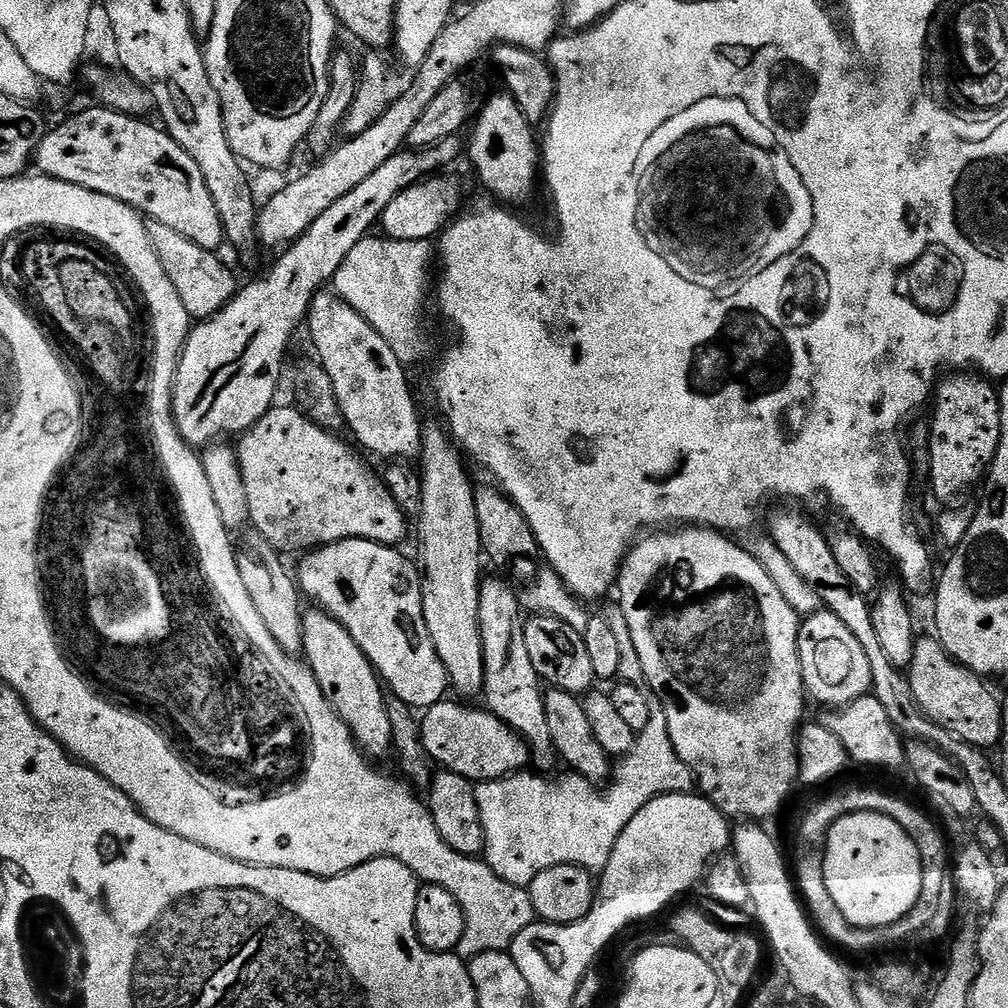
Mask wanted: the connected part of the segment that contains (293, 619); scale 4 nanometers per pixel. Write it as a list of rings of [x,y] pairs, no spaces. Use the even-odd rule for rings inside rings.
[[[252,530],[247,533],[248,537],[244,541],[239,541],[236,561],[238,562],[238,574],[242,574],[242,583],[246,585],[246,591],[250,594],[250,599],[254,602],[254,607],[258,609],[258,614],[262,614],[262,622],[270,629],[270,634],[283,646],[284,651],[289,654],[296,654],[303,649],[302,642],[302,622],[304,621],[305,609],[300,608],[302,593],[297,581],[288,573],[288,568],[284,565],[285,557],[277,552],[262,534]]]

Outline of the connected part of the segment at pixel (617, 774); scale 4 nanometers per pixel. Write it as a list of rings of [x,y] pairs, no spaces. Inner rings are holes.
[[[650,699],[650,722],[646,730],[636,737],[636,745],[631,752],[615,765],[605,792],[599,792],[597,785],[585,776],[567,774],[557,780],[547,780],[547,775],[525,770],[501,780],[481,780],[475,785],[478,798],[478,814],[482,814],[482,830],[484,831],[484,851],[482,859],[489,864],[502,878],[502,882],[510,882],[519,888],[527,888],[542,874],[542,870],[550,870],[554,866],[573,864],[579,868],[587,868],[593,874],[604,871],[610,862],[610,854],[630,818],[642,810],[654,798],[665,796],[671,792],[692,792],[694,777],[686,762],[678,758],[674,750],[674,742],[670,742],[670,730],[666,722],[666,710],[658,699]]]

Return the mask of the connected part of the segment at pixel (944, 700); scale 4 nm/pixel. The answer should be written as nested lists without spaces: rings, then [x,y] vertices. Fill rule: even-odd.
[[[921,635],[916,642],[916,649],[912,654],[912,663],[906,669],[906,675],[910,684],[910,690],[918,702],[918,706],[938,726],[950,730],[958,738],[962,738],[974,748],[992,750],[1005,739],[1004,732],[1004,708],[1000,700],[987,688],[985,677],[972,672],[966,666],[962,666],[941,645],[935,635]]]

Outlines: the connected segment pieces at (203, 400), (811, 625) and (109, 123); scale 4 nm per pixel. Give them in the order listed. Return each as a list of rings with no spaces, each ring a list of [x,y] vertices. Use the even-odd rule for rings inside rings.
[[[455,135],[433,148],[401,150],[382,162],[366,182],[358,182],[350,194],[338,198],[306,234],[279,253],[281,256],[265,280],[252,280],[245,288],[243,285],[223,310],[199,321],[189,331],[172,387],[172,416],[176,419],[178,434],[190,447],[203,450],[221,438],[243,434],[274,407],[288,343],[296,327],[305,323],[316,293],[335,276],[346,254],[377,227],[386,206],[402,190],[431,177],[431,172],[462,156],[460,139]]]
[[[821,610],[803,617],[796,653],[802,666],[807,695],[811,699],[813,696],[818,703],[825,704],[825,709],[842,709],[871,693],[870,658],[866,658],[862,645],[833,612]]]
[[[95,106],[96,108],[88,108],[85,112],[80,112],[77,116],[69,115],[67,118],[69,120],[64,120],[61,122],[57,128],[49,127],[47,131],[45,131],[44,137],[42,138],[42,142],[38,146],[38,150],[36,151],[36,155],[34,157],[34,168],[37,173],[41,176],[47,176],[50,180],[61,180],[62,182],[66,182],[67,184],[73,184],[74,186],[82,186],[86,190],[90,190],[91,192],[97,192],[98,194],[102,194],[103,196],[109,196],[110,198],[114,198],[118,202],[122,202],[123,204],[127,204],[130,208],[135,208],[137,212],[143,214],[145,217],[157,220],[158,222],[162,222],[162,226],[170,226],[170,230],[175,230],[178,234],[182,234],[186,238],[190,238],[190,242],[194,242],[198,246],[202,246],[203,248],[207,248],[209,250],[219,249],[219,244],[223,245],[225,243],[224,238],[224,227],[222,226],[222,218],[218,214],[218,206],[214,206],[214,198],[210,198],[210,190],[206,190],[206,178],[202,178],[202,170],[198,170],[198,162],[194,162],[194,158],[190,158],[190,154],[186,154],[186,150],[182,150],[182,146],[178,146],[178,142],[174,142],[174,138],[171,134],[167,132],[163,127],[157,126],[155,128],[152,124],[147,124],[149,121],[144,118],[137,118],[135,116],[128,116],[124,112],[115,112],[112,108],[105,108],[103,106]]]

